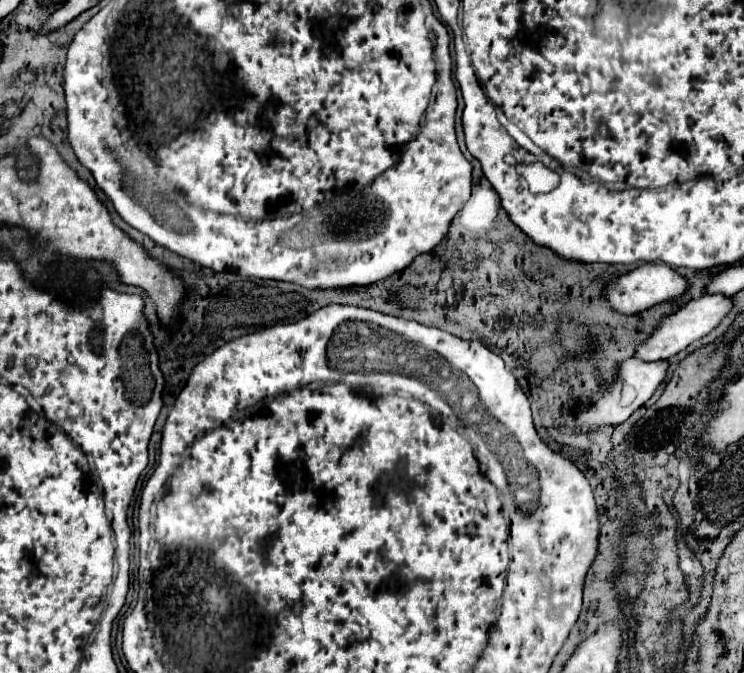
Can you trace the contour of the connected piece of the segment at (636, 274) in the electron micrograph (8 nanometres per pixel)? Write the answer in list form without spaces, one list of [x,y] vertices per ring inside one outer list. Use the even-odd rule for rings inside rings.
[[[641,264],[623,276],[607,280],[603,298],[615,312],[629,316],[629,314],[639,314],[657,302],[677,298],[685,292],[685,288],[687,288],[685,278],[681,274],[677,274],[675,270],[671,270],[669,266],[665,266],[665,264]]]

